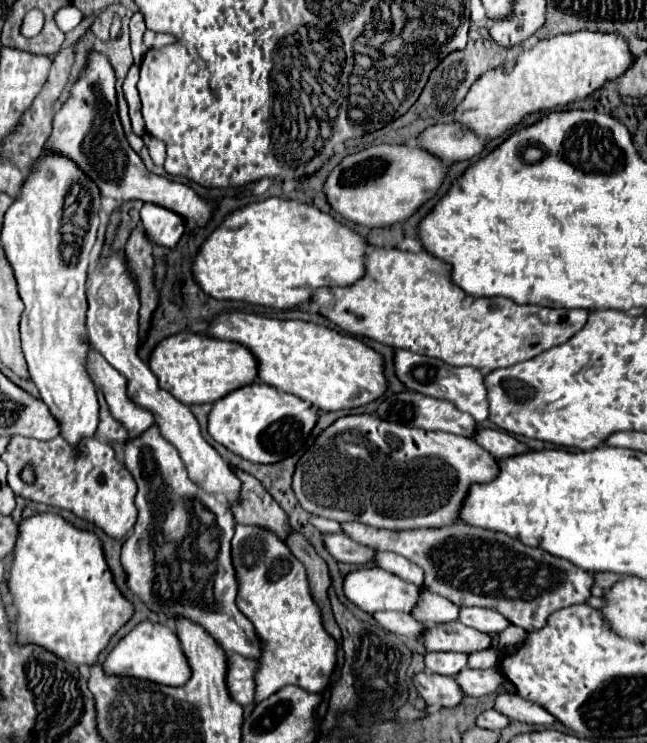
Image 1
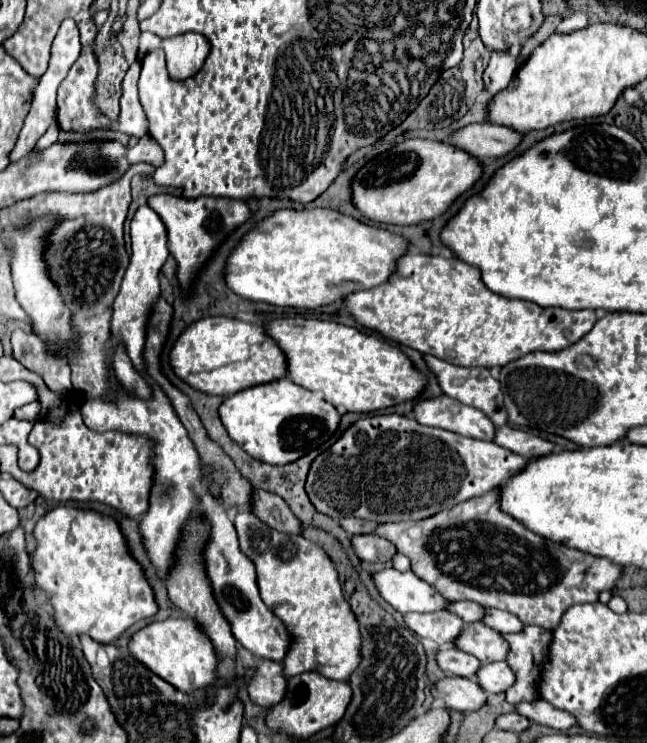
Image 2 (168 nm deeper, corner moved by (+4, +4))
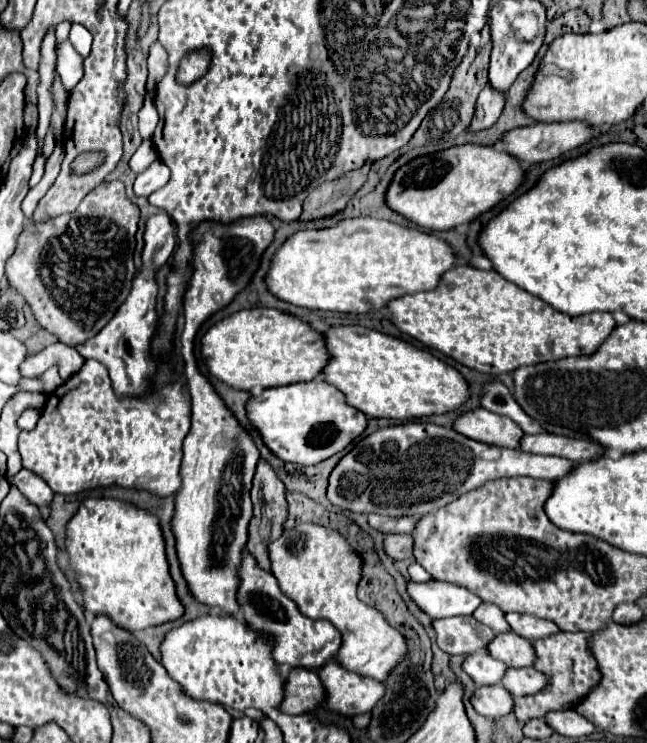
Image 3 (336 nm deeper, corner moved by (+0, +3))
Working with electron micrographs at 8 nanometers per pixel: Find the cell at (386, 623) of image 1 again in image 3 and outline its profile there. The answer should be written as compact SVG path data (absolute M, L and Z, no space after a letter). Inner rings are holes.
M472 615L436 619L432 621L432 629L436 631L438 647L450 655L466 655L466 653L484 651L484 647L496 635L490 627L482 625Z

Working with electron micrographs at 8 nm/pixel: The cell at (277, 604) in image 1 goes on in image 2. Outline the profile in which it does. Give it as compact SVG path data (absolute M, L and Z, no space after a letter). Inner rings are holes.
M240 510L234 526L242 552L252 558L258 572L260 596L288 626L292 646L284 658L284 674L296 676L302 672L320 672L332 680L348 680L360 666L362 634L360 622L342 594L338 572L326 550L306 540L304 536L290 536L260 524L252 512Z

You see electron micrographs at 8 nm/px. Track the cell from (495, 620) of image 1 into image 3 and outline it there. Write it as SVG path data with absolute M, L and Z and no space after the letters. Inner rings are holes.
M506 613L506 621L514 633L528 639L540 639L540 637L558 633L558 627L552 621L544 621L532 615L524 615L524 613Z

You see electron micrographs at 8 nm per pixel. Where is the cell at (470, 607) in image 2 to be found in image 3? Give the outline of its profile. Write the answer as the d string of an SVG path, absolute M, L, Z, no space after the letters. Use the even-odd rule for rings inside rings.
M482 603L482 605L476 609L474 617L476 617L480 623L488 625L490 629L496 629L498 633L510 631L510 627L508 627L508 623L506 623L506 619L504 619L504 611L502 611L500 607L492 605L492 603Z

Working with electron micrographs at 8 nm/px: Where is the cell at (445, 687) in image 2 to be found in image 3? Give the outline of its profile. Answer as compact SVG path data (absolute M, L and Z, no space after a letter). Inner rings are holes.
M488 685L488 687L476 687L474 695L470 699L476 713L496 719L512 711L512 695L502 685Z

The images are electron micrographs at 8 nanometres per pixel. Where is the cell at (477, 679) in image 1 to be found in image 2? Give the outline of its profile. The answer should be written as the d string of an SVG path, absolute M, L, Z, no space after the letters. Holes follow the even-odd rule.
M492 662L492 664L482 664L478 676L478 684L486 690L486 692L506 692L514 682L516 676L512 672L512 668L506 662Z

